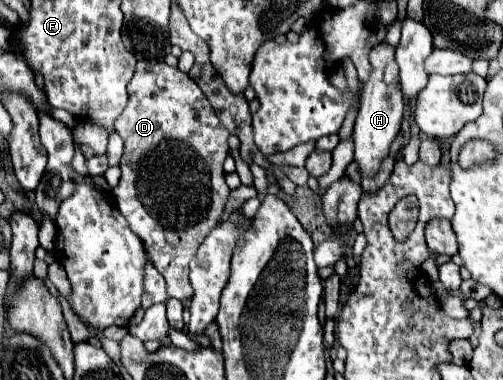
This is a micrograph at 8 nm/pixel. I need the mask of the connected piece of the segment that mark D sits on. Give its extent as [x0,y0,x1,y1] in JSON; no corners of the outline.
[108,60,230,300]

